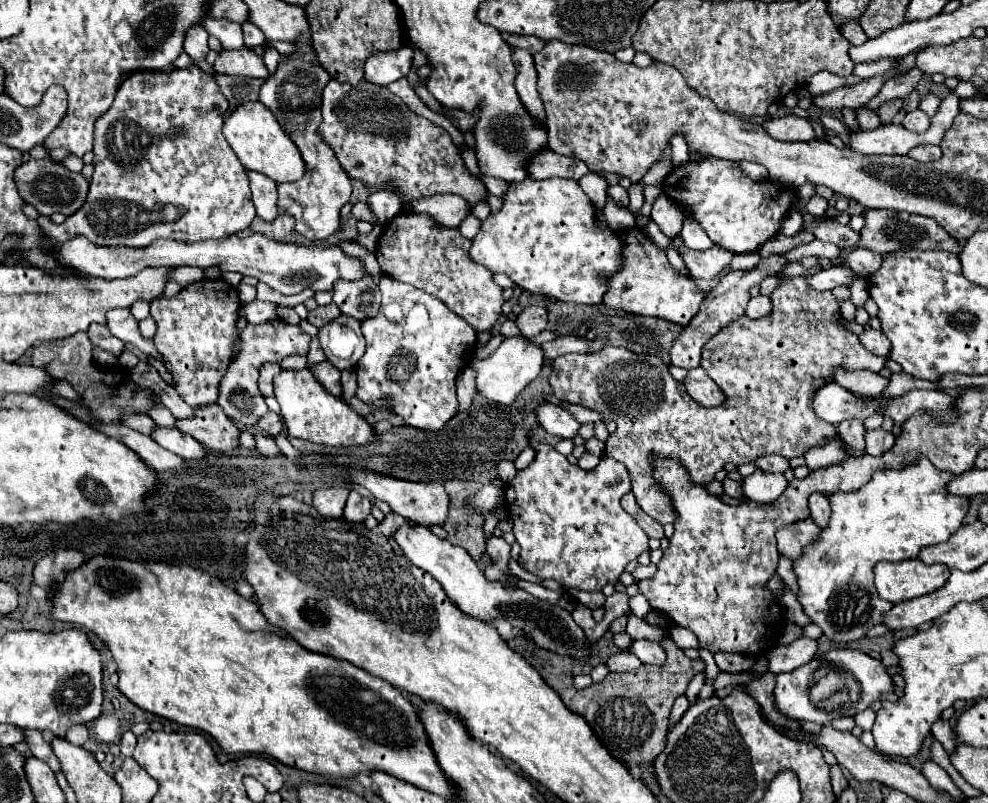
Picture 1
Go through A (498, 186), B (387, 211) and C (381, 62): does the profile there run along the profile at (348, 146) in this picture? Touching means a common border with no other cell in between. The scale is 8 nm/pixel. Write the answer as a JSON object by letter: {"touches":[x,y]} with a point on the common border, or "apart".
{"A":{"touches":[484,185]},"B":{"touches":[391,189]},"C":{"touches":[374,83]}}

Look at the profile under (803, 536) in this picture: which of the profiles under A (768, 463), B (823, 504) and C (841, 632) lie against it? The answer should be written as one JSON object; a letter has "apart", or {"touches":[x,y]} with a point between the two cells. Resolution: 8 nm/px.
{"A":"apart","B":{"touches":[815,522]},"C":{"touches":[808,545]}}

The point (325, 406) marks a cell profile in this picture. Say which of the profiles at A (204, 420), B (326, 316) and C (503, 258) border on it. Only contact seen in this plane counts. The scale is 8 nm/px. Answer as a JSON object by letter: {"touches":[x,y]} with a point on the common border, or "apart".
{"A":"apart","B":"apart","C":"apart"}

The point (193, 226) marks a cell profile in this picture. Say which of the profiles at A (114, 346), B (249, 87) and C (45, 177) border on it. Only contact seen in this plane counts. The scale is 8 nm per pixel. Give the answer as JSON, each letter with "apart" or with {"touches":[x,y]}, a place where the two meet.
{"A":"apart","B":{"touches":[222,92]},"C":{"touches":[83,203]}}

